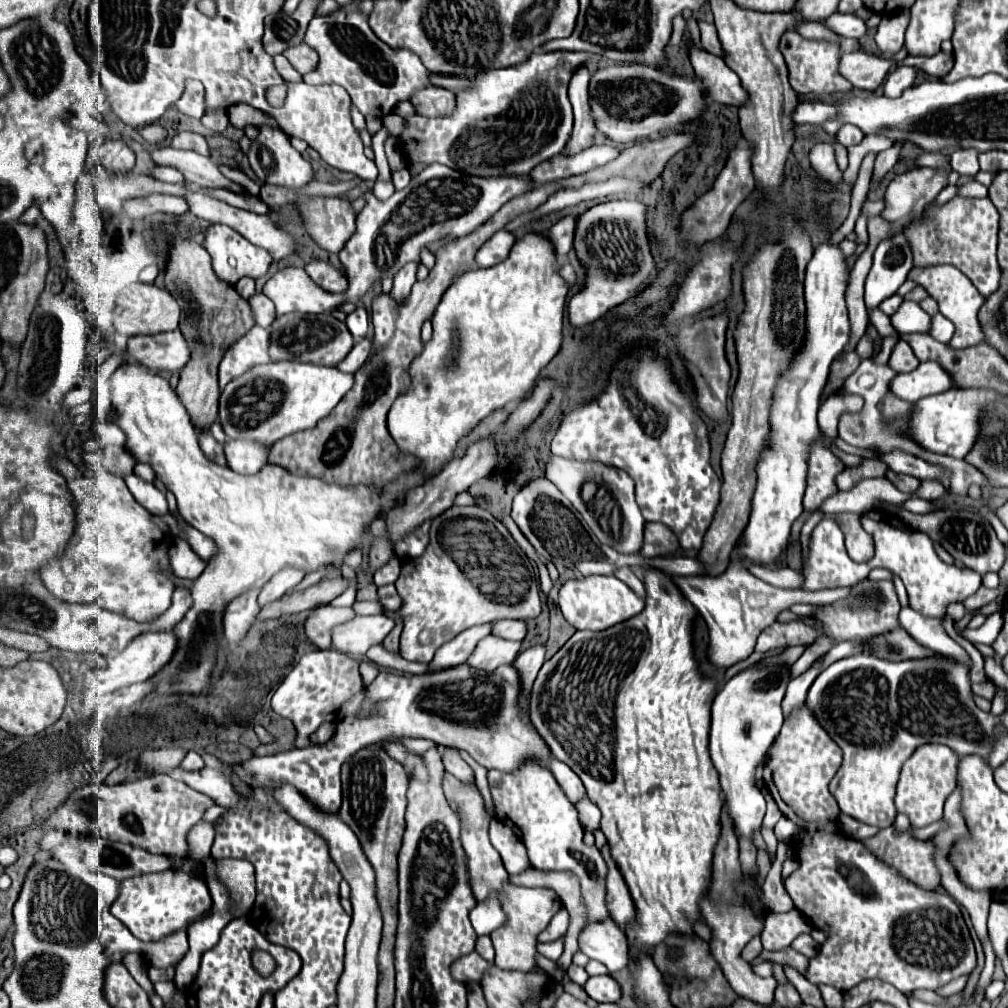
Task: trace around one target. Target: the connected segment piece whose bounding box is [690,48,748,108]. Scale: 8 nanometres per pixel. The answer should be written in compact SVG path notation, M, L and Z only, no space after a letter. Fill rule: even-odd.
M692 48L690 50L690 62L696 70L696 76L706 86L706 92L712 100L736 106L740 108L744 102L748 102L748 94L740 84L740 78L736 72L732 72L726 62L710 52Z

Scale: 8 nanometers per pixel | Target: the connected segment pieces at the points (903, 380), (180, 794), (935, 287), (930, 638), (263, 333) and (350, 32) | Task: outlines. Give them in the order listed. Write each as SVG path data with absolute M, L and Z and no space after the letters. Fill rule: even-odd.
M922 362L916 370L898 374L898 378L892 380L892 392L898 394L898 398L908 402L918 402L920 398L942 394L950 388L954 388L954 378L944 370L938 362Z
M150 776L116 786L84 786L78 788L52 816L50 828L80 830L84 834L100 836L112 842L126 842L138 846L150 854L164 856L190 856L186 836L190 828L204 820L206 810L214 806L214 800L178 782L170 776Z
M950 264L916 266L910 270L908 278L918 282L920 286L924 286L928 290L928 294L938 302L940 312L956 326L954 338L950 340L952 348L970 348L970 346L978 346L984 342L984 332L982 332L980 320L978 320L978 312L986 298L982 298L982 294L978 294L978 290L974 290L974 284L958 268L954 268Z
M904 606L900 610L900 626L924 648L936 652L936 654L944 654L944 656L952 656L956 660L968 662L968 666L972 664L968 660L966 650L954 642L948 632L944 630L944 618L932 618L932 616L924 616L918 610L914 610L912 606Z
M254 326L244 338L234 342L220 362L220 390L224 390L226 382L246 374L246 370L250 370L252 366L272 362L268 348L270 332L260 326Z
M336 10L328 16L312 18L304 42L320 56L318 68L304 76L306 84L338 84L346 88L354 106L364 116L384 118L402 100L410 100L418 90L432 86L430 72L410 50L394 50L384 44L368 26L364 14L356 10Z

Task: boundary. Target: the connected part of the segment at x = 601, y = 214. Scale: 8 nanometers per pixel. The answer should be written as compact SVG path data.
M612 200L612 202L592 206L590 210L578 216L578 226L574 232L574 252L576 252L576 258L586 268L586 282L582 290L576 292L568 302L568 320L572 328L584 328L596 322L610 308L638 294L644 282L648 280L650 272L656 268L650 240L644 236L648 234L646 214L648 214L648 208L642 202Z

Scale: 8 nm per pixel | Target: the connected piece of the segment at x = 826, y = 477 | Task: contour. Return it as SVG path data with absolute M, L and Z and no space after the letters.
M820 432L820 438L812 442L808 454L808 478L804 494L806 510L818 510L822 500L838 490L834 478L838 472L842 472L842 468L842 462L828 448L828 438Z

